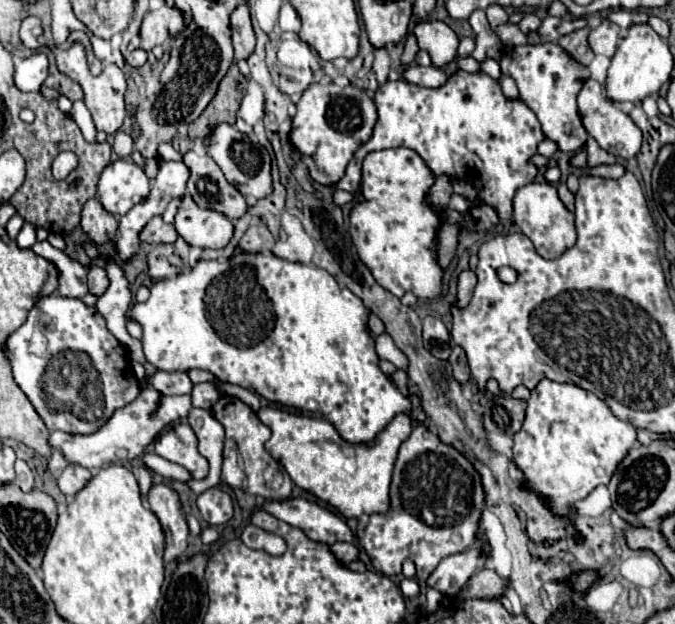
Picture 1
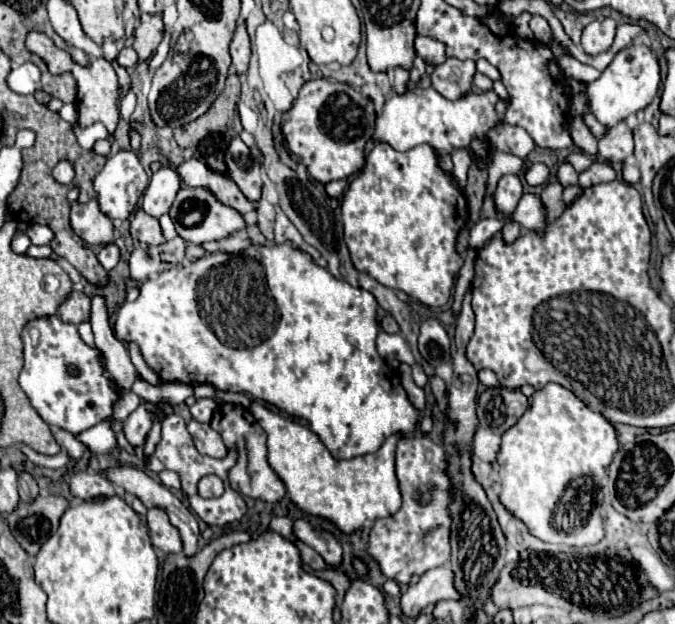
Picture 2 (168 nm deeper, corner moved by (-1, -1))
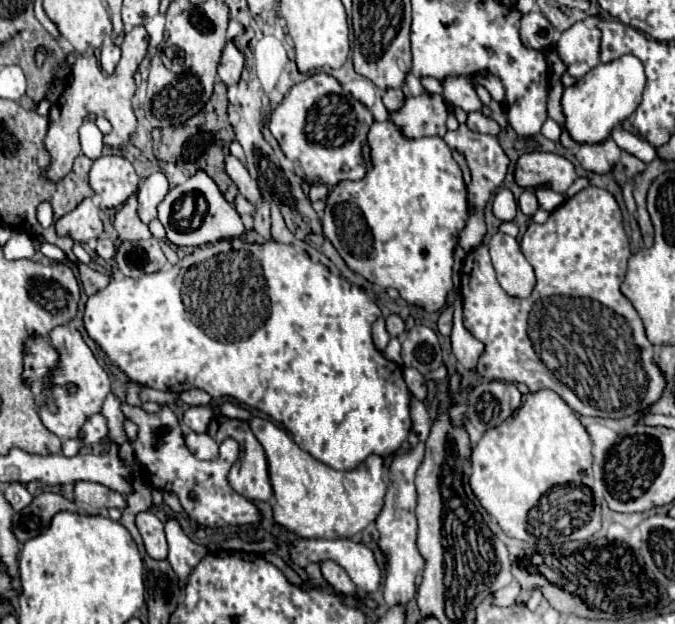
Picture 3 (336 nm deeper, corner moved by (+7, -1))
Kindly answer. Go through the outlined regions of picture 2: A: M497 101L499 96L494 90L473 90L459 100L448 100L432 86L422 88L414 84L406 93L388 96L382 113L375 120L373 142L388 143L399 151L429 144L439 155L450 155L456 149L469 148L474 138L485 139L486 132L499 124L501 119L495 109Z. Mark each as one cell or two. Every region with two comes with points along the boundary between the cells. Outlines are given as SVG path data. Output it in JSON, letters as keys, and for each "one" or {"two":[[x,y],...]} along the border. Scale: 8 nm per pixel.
{"A":"one"}

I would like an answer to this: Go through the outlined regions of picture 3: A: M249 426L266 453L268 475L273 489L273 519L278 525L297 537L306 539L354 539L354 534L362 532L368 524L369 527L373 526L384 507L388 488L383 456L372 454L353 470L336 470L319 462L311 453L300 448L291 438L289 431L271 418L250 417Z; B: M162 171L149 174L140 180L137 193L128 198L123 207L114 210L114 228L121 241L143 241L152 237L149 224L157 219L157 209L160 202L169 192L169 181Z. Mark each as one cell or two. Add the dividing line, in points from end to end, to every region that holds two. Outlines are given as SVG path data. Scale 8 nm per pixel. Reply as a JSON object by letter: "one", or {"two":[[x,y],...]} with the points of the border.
{"A":"one","B":{"two":[[137,193],[137,213],[148,225]]}}

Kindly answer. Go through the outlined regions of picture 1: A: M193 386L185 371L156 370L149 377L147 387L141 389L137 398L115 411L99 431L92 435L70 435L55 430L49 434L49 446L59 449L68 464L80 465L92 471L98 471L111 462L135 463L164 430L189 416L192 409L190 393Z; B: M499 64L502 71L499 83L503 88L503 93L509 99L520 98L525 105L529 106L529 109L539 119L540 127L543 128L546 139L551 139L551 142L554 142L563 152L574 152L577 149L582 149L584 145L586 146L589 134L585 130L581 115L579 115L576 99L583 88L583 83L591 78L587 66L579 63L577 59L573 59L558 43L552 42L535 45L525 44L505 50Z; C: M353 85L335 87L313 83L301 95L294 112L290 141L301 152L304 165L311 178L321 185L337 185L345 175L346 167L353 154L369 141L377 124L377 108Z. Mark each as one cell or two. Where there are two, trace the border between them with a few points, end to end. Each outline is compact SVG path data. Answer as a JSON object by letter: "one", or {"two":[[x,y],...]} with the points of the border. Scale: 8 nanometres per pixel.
{"A":{"two":[[149,384],[165,394],[189,394]]},"B":{"two":[[502,74],[508,74],[514,80],[518,97]]},"C":"one"}

